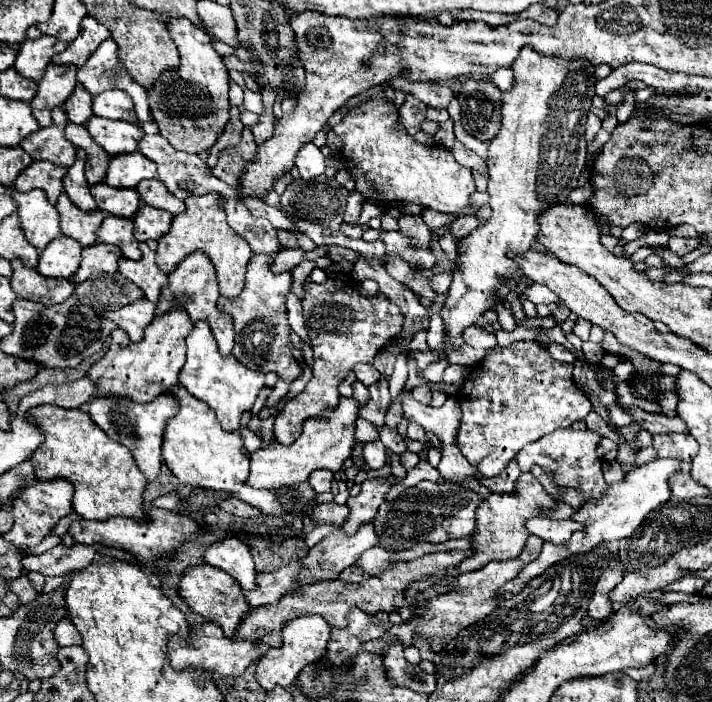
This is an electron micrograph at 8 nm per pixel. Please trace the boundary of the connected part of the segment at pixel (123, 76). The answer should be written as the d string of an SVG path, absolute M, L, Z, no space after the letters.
M106 38L98 46L98 50L86 60L86 64L78 68L78 82L82 82L92 96L112 88L128 92L134 98L138 120L140 122L152 120L146 100L146 88L140 86L122 66L118 58L118 44L112 38Z

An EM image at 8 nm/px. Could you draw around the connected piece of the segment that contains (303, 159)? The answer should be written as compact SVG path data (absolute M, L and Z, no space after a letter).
M312 142L310 144L304 144L296 156L296 166L300 170L300 176L304 180L312 180L320 174L324 174L324 154L320 152L318 146L314 146Z

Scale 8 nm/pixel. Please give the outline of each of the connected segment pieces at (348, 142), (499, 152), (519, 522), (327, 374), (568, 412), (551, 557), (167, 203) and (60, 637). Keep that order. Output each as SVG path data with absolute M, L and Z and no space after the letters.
M376 86L376 88L380 88L380 90L378 90L372 98L368 98L368 100L360 102L358 106L348 108L348 112L342 116L342 120L340 120L340 122L332 128L332 130L336 132L336 136L342 140L342 150L340 150L340 156L342 156L342 160L344 160L346 170L352 174L354 184L356 184L356 186L354 186L354 190L348 194L348 204L346 204L346 210L344 210L344 222L354 224L354 222L358 220L360 212L362 212L362 206L360 206L360 204L364 204L364 202L384 202L384 204L390 204L390 202L406 202L406 204L420 204L420 206L424 206L424 208L432 208L432 210L438 210L438 212L444 212L444 214L454 214L454 216L468 214L468 210L466 210L466 208L470 206L470 194L476 190L474 180L472 180L472 172L470 172L470 168L466 168L466 166L458 164L458 162L454 160L452 152L450 152L448 148L444 148L444 146L426 146L426 144L416 142L416 140L414 140L414 136L410 136L410 134L404 130L404 126L402 126L402 122L400 122L400 114L398 114L396 104L384 98L384 90L382 90L382 86Z
M524 46L520 56L516 58L516 64L512 64L514 70L514 86L512 90L504 92L504 108L502 108L502 128L498 136L488 146L488 194L490 194L490 206L492 206L492 218L486 220L480 228L476 228L470 236L466 236L458 250L466 258L458 258L458 268L454 272L448 298L442 306L442 320L444 320L444 348L442 350L426 350L426 352L410 352L406 358L416 360L418 372L424 372L432 362L446 358L446 348L460 350L464 346L462 332L470 326L480 326L478 320L484 318L488 310L494 310L500 302L498 288L504 284L504 280L514 278L514 274L520 270L518 262L508 256L508 252L514 254L526 254L530 250L532 240L536 238L540 226L538 218L544 210L564 204L568 200L568 194L576 188L578 176L586 164L586 114L592 106L594 98L594 64L582 58L562 58L562 56L544 56L536 52L532 46Z
M520 474L514 490L510 494L490 494L480 504L480 510L476 512L476 518L478 518L476 520L476 532L472 534L474 554L460 564L460 572L480 570L482 566L486 566L492 560L502 562L502 560L518 558L526 546L528 536L530 536L524 522L534 518L534 516L550 514L554 510L554 506L558 506L558 504L560 504L560 500L552 498L532 474Z
M328 276L322 284L306 282L302 306L304 320L308 322L308 334L312 338L314 368L312 380L306 384L306 388L292 398L274 420L274 434L282 444L292 444L300 436L304 420L318 418L326 408L334 408L340 400L338 386L346 380L346 374L358 362L372 362L386 342L400 334L404 324L404 314L400 312L398 304L394 304L382 292L374 296L360 294L350 276Z
M512 342L506 348L492 348L486 352L484 360L476 364L470 376L458 390L458 400L462 406L462 424L456 436L460 452L470 464L474 464L480 474L494 476L500 474L508 462L522 450L522 446L536 442L548 432L558 428L570 428L574 422L584 420L590 412L588 396L574 384L572 364L558 362L550 356L548 348L540 342Z
M658 458L658 460L652 460L652 462L644 464L644 466L632 468L624 476L622 482L610 486L610 490L608 490L608 494L604 498L588 502L588 506L582 506L572 516L572 520L578 520L578 522L582 522L586 526L584 530L574 532L572 538L566 544L544 544L540 556L536 560L532 560L530 564L526 564L524 570L512 582L506 582L506 586L502 588L502 592L506 596L518 594L528 584L528 580L540 576L548 566L552 566L552 564L568 558L570 554L588 552L588 550L592 550L594 546L598 546L602 542L614 542L614 540L620 540L620 538L628 538L644 522L644 518L648 516L648 512L652 512L654 508L666 504L672 498L670 478L680 472L680 464L682 462L678 458Z
M144 180L136 186L136 190L138 190L140 198L150 206L168 210L172 216L184 212L184 202L178 200L174 194L168 194L168 188L160 180Z
M64 616L56 626L54 626L54 640L58 646L72 646L80 644L80 634L76 626L70 622L68 616Z

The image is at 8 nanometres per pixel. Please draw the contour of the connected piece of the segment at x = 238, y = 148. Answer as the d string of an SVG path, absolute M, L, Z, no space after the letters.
M244 128L240 144L222 150L216 166L210 168L210 172L240 192L242 188L240 178L246 172L246 166L252 164L254 160L256 160L256 142L254 142L250 128Z

